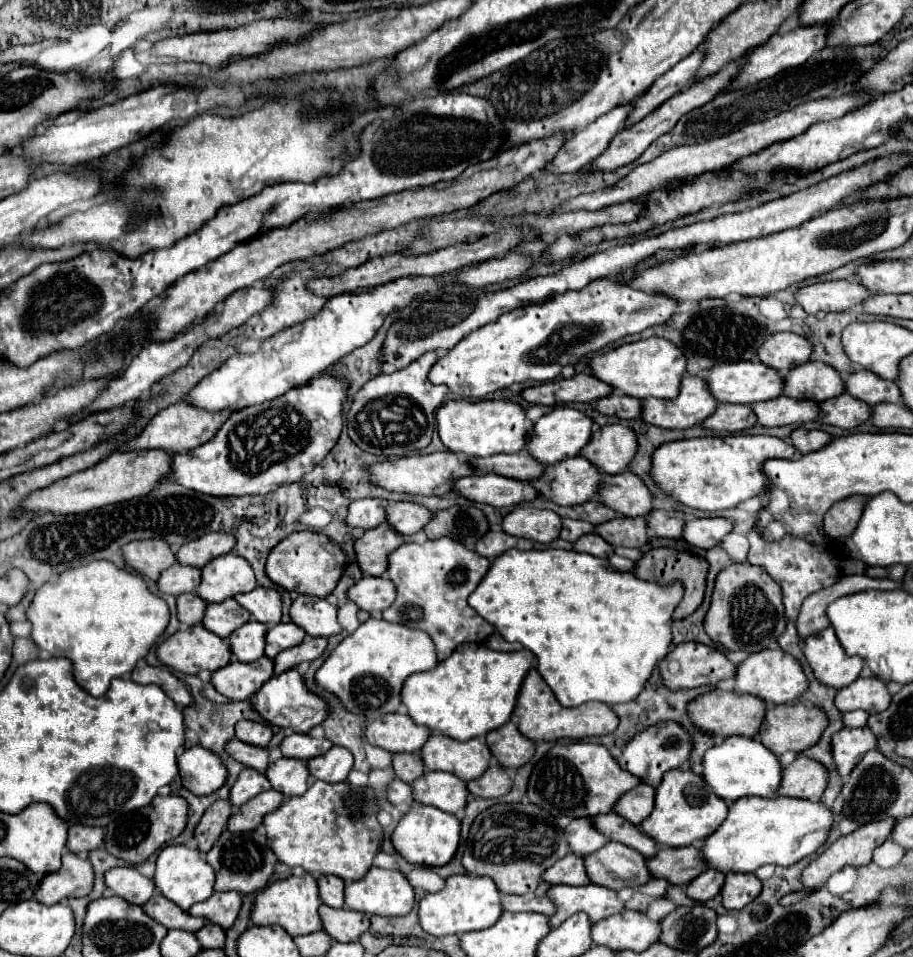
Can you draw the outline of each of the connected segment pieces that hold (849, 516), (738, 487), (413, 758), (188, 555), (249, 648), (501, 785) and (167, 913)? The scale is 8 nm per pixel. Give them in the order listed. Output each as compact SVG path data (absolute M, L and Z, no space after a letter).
M853 495L847 501L835 503L825 513L825 535L829 539L835 539L835 541L843 539L843 537L849 537L855 531L857 523L859 523L865 501L867 501L865 497Z
M727 435L671 441L657 447L651 455L651 477L655 485L677 503L701 511L733 509L767 489L761 467L767 459L791 459L795 449L783 439L769 435Z
M397 753L393 755L393 771L397 779L411 785L415 779L419 779L425 773L425 765L419 753Z
M209 533L203 535L195 541L185 543L177 553L177 563L181 565L189 565L189 567L197 567L201 569L203 565L207 565L207 561L229 553L235 547L235 539L227 533Z
M249 621L239 629L235 629L235 633L227 637L227 645L233 657L237 661L255 661L263 657L265 633L267 633L267 627L263 627L257 621Z
M493 763L479 779L473 779L467 783L467 789L473 797L481 799L491 799L491 797L501 797L511 791L513 779L507 775L503 767Z
M155 893L145 905L143 911L153 917L155 921L159 921L163 927L167 929L183 929L183 931L199 931L207 921L199 919L199 917L191 917L187 911L179 909L177 905L173 905L171 901L167 901L163 895Z

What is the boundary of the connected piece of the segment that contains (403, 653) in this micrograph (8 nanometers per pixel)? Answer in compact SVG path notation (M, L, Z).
M371 617L329 653L325 663L315 673L315 683L333 693L347 711L379 717L397 711L401 705L399 693L409 675L429 671L435 665L435 645L427 633Z

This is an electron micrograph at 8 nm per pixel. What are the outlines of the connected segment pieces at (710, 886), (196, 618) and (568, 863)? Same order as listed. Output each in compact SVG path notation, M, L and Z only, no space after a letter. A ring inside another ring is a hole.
M703 871L699 877L695 877L689 885L687 885L687 895L697 901L697 903L705 903L709 899L713 899L719 891L721 885L725 881L723 873L715 873L715 871Z
M183 593L177 597L177 619L187 627L201 623L205 609L207 609L207 603L195 593Z
M573 853L565 855L561 861L557 861L543 873L543 881L547 881L549 885L587 885L589 879L583 867L583 857Z

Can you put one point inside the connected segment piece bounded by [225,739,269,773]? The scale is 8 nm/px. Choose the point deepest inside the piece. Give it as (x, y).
(247, 755)

